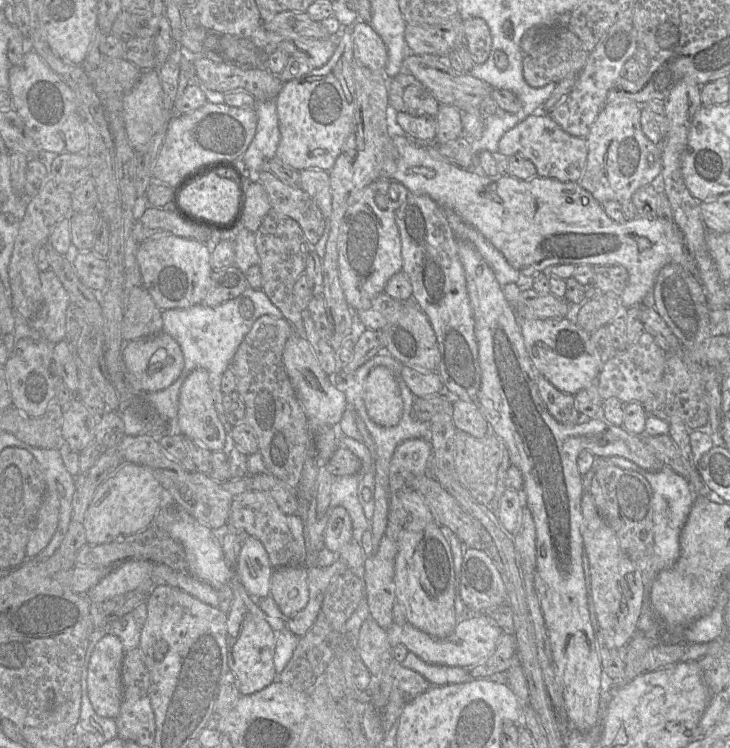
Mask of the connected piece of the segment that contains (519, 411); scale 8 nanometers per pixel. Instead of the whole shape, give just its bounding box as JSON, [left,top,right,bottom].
[457,241,666,732]

